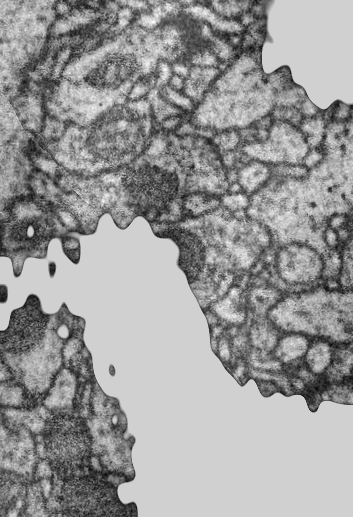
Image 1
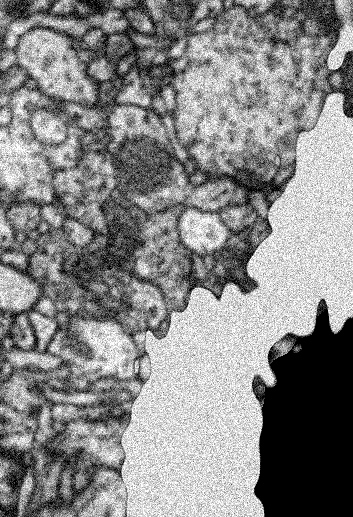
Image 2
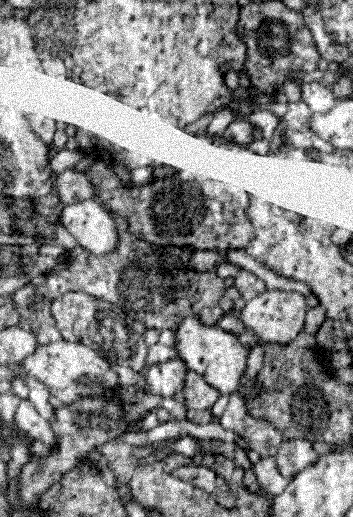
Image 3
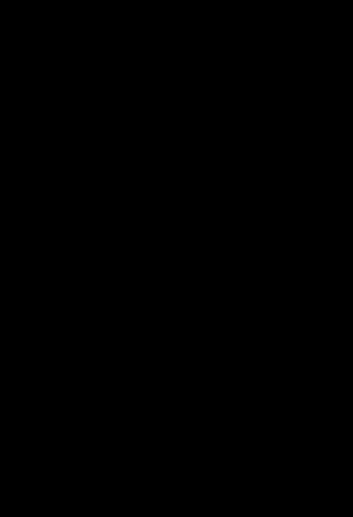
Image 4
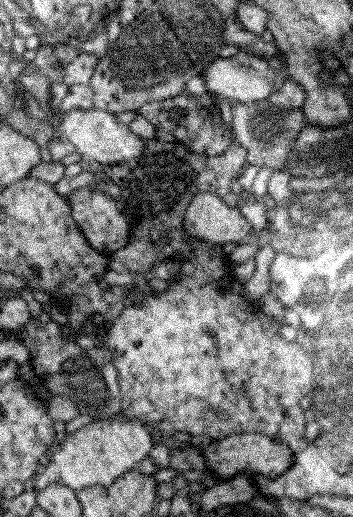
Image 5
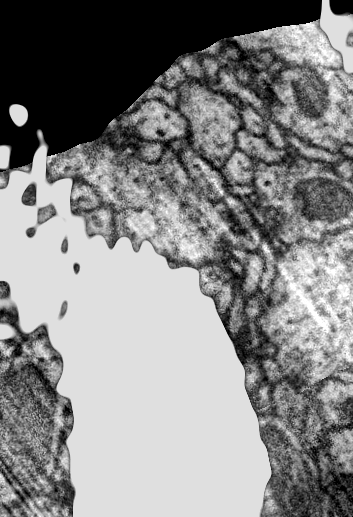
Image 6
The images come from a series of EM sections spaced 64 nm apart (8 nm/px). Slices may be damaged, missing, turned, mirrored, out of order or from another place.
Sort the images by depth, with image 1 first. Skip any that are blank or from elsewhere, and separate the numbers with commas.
1, 2, 3, 6, 5

